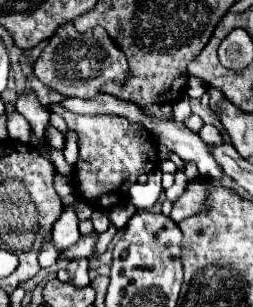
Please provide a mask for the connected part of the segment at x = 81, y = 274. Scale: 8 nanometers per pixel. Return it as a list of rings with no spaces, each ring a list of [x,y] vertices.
[[[82,258],[82,260],[70,260],[70,264],[68,264],[66,270],[70,272],[70,278],[72,278],[70,282],[74,286],[82,288],[82,286],[90,284],[90,278],[88,278],[88,260],[86,258]]]

